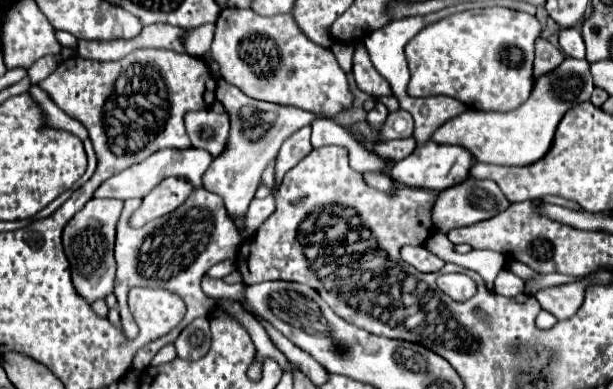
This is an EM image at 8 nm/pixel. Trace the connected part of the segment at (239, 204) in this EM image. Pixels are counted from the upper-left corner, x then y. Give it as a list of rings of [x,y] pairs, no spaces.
[[[223,79],[217,81],[215,95],[223,103],[231,119],[231,129],[225,151],[211,163],[209,171],[205,173],[203,187],[221,195],[229,215],[243,215],[261,183],[263,171],[277,157],[281,143],[301,127],[311,125],[311,121],[317,119],[317,115],[309,115],[307,111],[291,105],[277,105],[277,103],[251,99],[245,93],[241,93],[237,87],[225,83]]]

